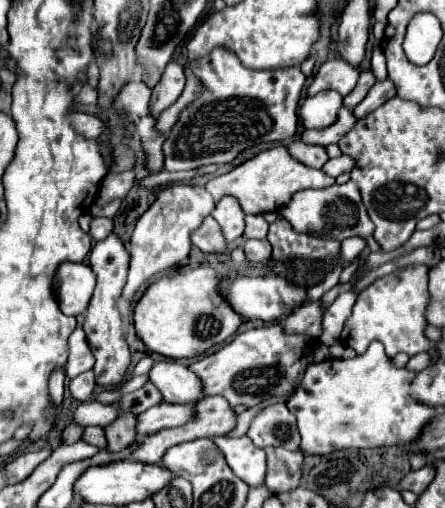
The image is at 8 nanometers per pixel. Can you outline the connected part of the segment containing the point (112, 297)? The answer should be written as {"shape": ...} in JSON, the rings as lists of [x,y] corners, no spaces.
{"shape":[[[111,233],[109,237],[105,237],[103,241],[97,241],[95,247],[89,253],[89,265],[97,275],[97,285],[89,303],[89,309],[85,313],[85,335],[87,335],[87,343],[93,351],[95,357],[95,377],[97,383],[101,387],[117,387],[125,381],[127,377],[127,367],[131,361],[129,355],[129,345],[125,341],[125,329],[123,329],[123,321],[121,321],[121,313],[117,307],[117,299],[121,297],[121,291],[125,287],[125,279],[127,279],[127,269],[129,269],[129,251],[125,249],[121,237],[117,233]]]}

